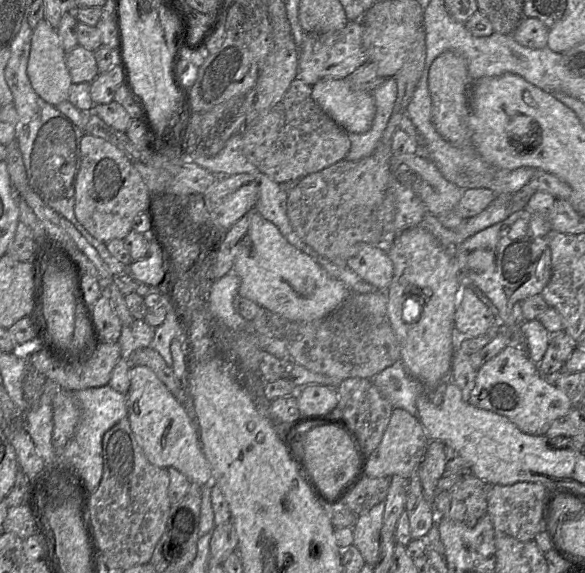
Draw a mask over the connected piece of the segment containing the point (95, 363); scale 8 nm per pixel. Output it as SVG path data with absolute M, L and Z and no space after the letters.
M102 343L93 358L81 366L65 366L40 350L27 357L32 368L58 383L66 392L76 392L109 384L112 371L121 359L119 344Z

